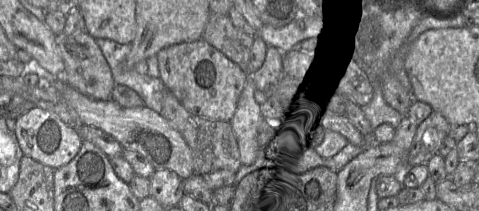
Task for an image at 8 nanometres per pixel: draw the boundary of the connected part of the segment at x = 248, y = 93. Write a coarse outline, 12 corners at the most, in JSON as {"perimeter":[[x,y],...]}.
{"perimeter":[[247,76],[236,111],[229,121],[240,161],[253,164],[257,137],[265,125]]}

